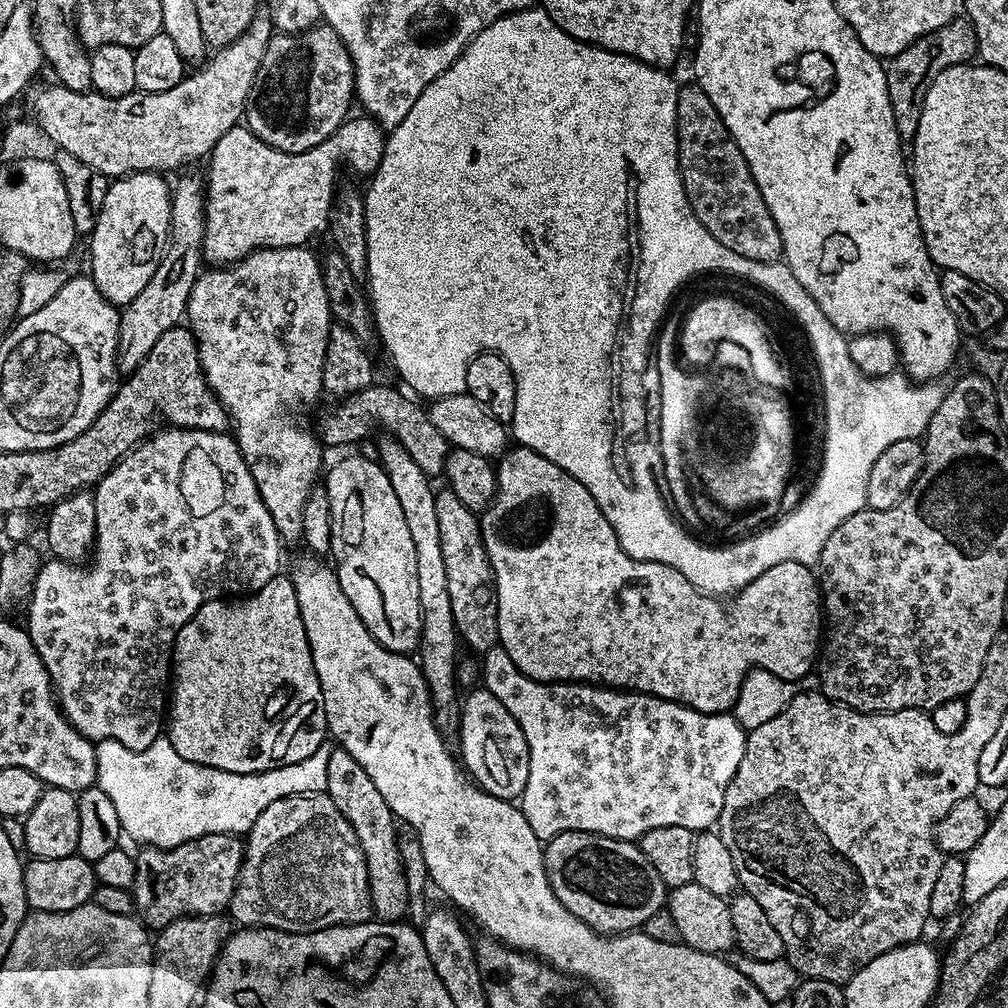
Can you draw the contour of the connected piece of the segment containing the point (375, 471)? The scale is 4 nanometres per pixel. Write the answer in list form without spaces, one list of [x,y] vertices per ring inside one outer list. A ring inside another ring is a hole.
[[[344,456],[329,472],[327,469],[326,480],[328,476],[328,481],[326,481],[326,487],[329,496],[330,518],[332,519],[332,549],[330,556],[331,559],[336,559],[334,571],[338,582],[342,586],[342,590],[346,594],[346,598],[350,598],[358,618],[362,618],[362,622],[368,627],[372,637],[379,644],[384,645],[386,650],[404,654],[412,650],[408,648],[415,649],[420,642],[420,622],[422,619],[422,611],[420,612],[420,588],[422,588],[422,581],[415,574],[414,543],[413,539],[410,538],[409,527],[406,524],[405,515],[402,514],[402,507],[398,504],[398,497],[394,494],[394,487],[391,485],[390,478],[381,465],[375,459],[372,460],[367,460],[364,456]]]

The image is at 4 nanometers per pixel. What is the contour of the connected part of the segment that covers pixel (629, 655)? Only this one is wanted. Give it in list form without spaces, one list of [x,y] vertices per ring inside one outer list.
[[[523,446],[509,447],[499,457],[496,469],[496,496],[489,502],[479,517],[480,533],[484,535],[484,545],[488,551],[488,561],[492,563],[492,575],[496,581],[496,601],[498,602],[498,634],[499,647],[510,654],[514,666],[523,676],[531,680],[545,682],[579,682],[581,684],[598,684],[606,688],[619,688],[633,692],[647,692],[648,695],[661,700],[674,700],[699,712],[731,713],[736,707],[736,699],[740,693],[742,682],[753,670],[772,672],[779,680],[797,682],[808,671],[813,671],[822,647],[822,593],[818,576],[809,565],[798,562],[782,562],[778,566],[770,566],[754,582],[750,582],[731,597],[732,608],[727,608],[715,595],[701,592],[695,588],[691,579],[679,568],[671,568],[669,564],[653,560],[639,560],[628,556],[620,545],[618,534],[614,534],[614,526],[602,514],[598,502],[566,470],[562,470],[554,462],[550,462],[542,454]]]

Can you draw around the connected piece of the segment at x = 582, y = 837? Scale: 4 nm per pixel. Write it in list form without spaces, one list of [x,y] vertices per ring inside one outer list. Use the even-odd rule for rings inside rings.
[[[563,832],[547,841],[543,849],[544,869],[558,902],[562,902],[562,906],[566,906],[570,914],[574,914],[598,932],[635,932],[645,920],[665,907],[669,889],[664,887],[662,878],[658,878],[658,870],[650,866],[650,858],[642,854],[639,843],[599,836],[597,832]]]

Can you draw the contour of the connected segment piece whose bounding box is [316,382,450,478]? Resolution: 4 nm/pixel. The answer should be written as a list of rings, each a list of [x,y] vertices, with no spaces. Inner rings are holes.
[[[373,383],[368,388],[343,397],[337,407],[332,407],[316,426],[317,437],[325,447],[352,444],[369,434],[372,422],[379,422],[385,428],[383,431],[409,452],[410,458],[418,464],[418,469],[429,478],[435,478],[436,475],[439,477],[448,461],[449,442],[445,436],[438,434],[438,426],[430,422],[425,405],[417,402],[411,395],[408,396],[403,396],[398,389],[391,388],[388,384]]]

